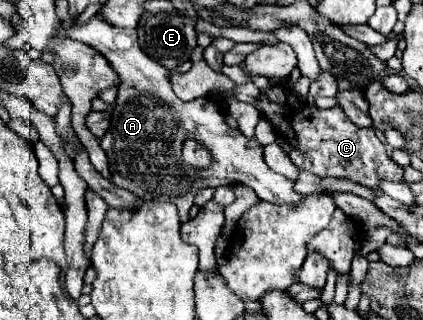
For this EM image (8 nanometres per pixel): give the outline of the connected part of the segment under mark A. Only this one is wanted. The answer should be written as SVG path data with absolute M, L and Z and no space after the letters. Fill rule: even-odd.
M93 16L87 24L59 22L57 30L65 30L69 38L75 38L107 56L111 68L119 72L123 84L119 84L117 104L111 114L111 126L101 138L101 148L107 154L111 184L123 188L143 200L167 200L179 208L181 222L189 220L189 208L193 196L203 188L217 188L227 184L247 184L261 200L273 204L297 204L303 196L293 190L295 182L269 170L263 160L263 146L245 138L239 130L225 124L225 112L209 98L195 98L183 102L175 96L169 70L151 60L137 44L137 32L129 28L115 28L107 20ZM191 138L211 152L213 160L205 170L193 170L185 164L181 150L183 142Z

